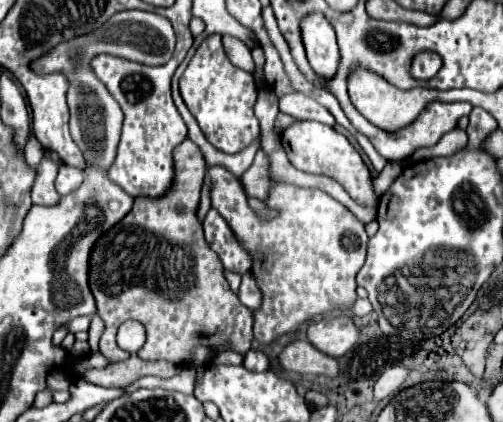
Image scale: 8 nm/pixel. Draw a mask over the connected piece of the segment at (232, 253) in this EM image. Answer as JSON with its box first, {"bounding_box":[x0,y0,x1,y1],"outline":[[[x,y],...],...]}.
{"bounding_box":[204,209,252,275],"outline":[[[210,209],[206,213],[204,237],[206,237],[206,243],[222,259],[226,271],[232,271],[238,275],[244,275],[250,271],[250,267],[252,267],[250,255],[246,253],[244,247],[240,247],[232,229],[228,227],[228,223],[222,219],[222,215],[216,209]]]}

